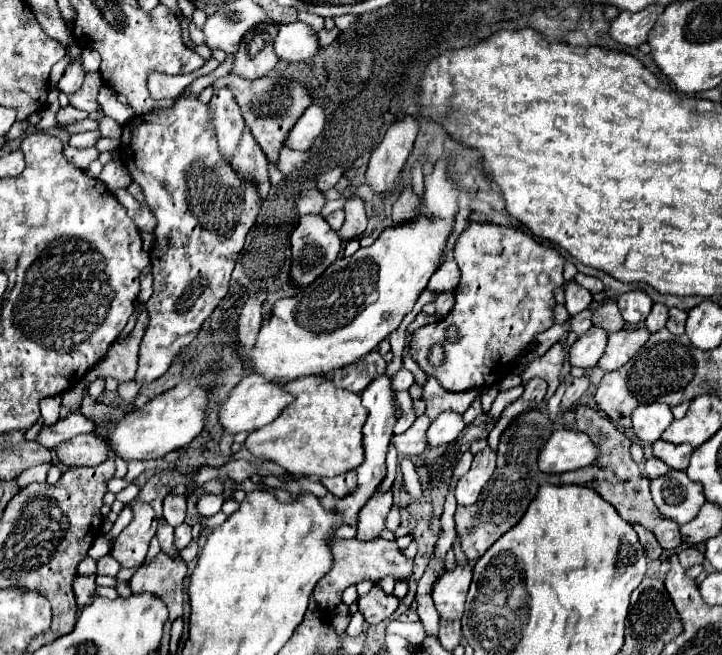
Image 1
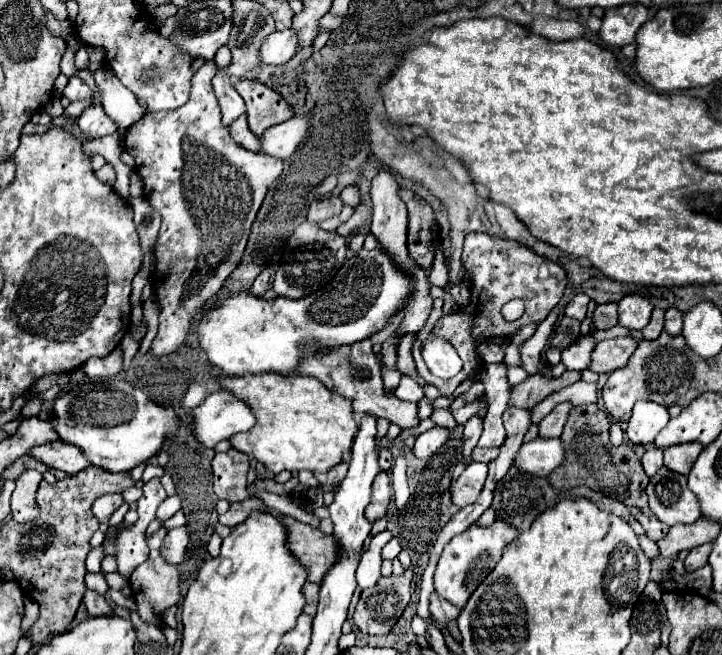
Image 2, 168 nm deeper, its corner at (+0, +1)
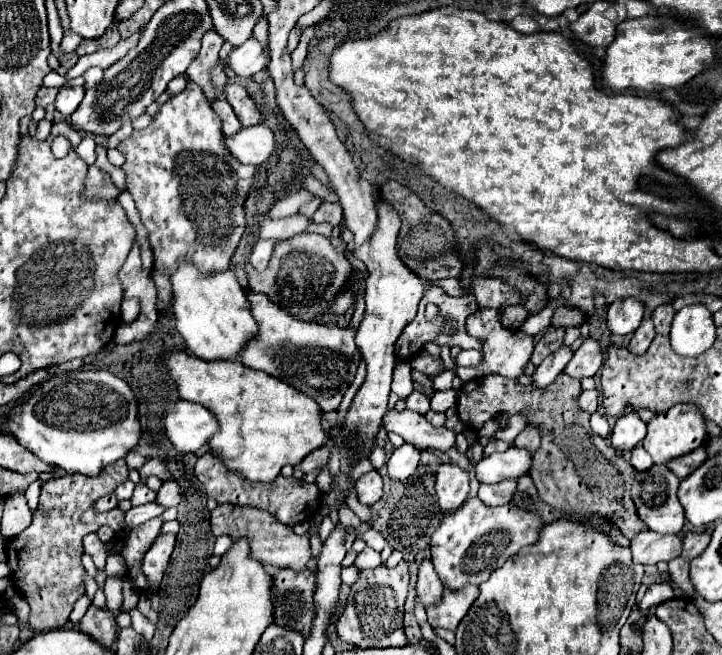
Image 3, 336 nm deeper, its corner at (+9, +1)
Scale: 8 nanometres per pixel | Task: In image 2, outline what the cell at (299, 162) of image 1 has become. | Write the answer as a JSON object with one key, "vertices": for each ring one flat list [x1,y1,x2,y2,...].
{"vertices":[[209,60,197,70,191,80,193,88,187,104,169,112,147,112,125,134,125,150,135,158,135,170,145,184,145,198,163,220,155,244,157,276,153,274,153,290,161,306,159,332,151,346,155,356,171,354,185,342,191,316,219,292,227,276,237,268,245,252,251,224,267,194,267,188,283,170,283,160,249,152,231,140,229,130,221,124,221,110,211,86,215,68,215,62]]}

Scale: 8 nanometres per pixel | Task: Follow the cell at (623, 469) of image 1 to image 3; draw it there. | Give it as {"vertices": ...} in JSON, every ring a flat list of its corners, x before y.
{"vertices":[[564,372,546,388,538,388,532,384,524,386,516,378,490,374,462,384,462,388,458,390,456,410,464,426,476,432,484,426,486,420,496,418,502,412,526,412,528,422,536,424,542,430,542,444,534,454,534,466,530,472,538,488,538,496,546,504,562,512,604,516,612,520,626,538,632,540,634,536,638,536,638,532,646,530,646,524,642,524,630,498,636,470,616,448,612,448,604,438,592,432,590,412,584,412,576,404,576,396,580,394,580,390,580,382,572,376,566,376]]}

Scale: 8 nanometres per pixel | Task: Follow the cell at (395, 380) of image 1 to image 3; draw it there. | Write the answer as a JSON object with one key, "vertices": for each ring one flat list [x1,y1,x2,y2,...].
{"vertices":[[412,392,406,400,406,408,410,408,410,410,416,410,416,412,420,412,420,414,426,414,428,410,430,410,430,400,422,394,422,392]]}

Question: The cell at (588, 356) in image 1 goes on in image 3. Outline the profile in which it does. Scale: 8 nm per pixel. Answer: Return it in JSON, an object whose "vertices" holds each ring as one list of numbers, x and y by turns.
{"vertices":[[560,346,554,354,550,354,534,372,534,384,536,386,548,386,550,382,554,382,554,378,566,368,566,364,570,362,572,350,570,346]]}

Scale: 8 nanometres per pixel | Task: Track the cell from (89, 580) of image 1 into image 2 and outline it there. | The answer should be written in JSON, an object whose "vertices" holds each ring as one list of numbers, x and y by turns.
{"vertices":[[87,590,85,592,85,598,83,598,83,604,87,608,87,616,111,616,113,614,113,608,105,602,103,596,99,596,97,592,93,590]]}

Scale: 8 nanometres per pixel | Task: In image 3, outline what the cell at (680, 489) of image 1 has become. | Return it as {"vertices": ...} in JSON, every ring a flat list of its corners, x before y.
{"vertices":[[654,464,646,472,638,472,634,486,632,486,632,500,638,508,638,516,648,524,650,530,660,532,660,534,680,534,682,526,686,522,682,504,676,496,680,480,664,466,664,464]]}

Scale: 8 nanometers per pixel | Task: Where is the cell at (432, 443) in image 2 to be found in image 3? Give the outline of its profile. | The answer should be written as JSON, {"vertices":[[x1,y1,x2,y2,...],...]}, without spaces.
{"vertices":[[402,444,400,448,394,450,394,454,388,460,388,476,396,480,406,480,408,476,414,474,418,460,420,460,420,450,414,448,414,444]]}

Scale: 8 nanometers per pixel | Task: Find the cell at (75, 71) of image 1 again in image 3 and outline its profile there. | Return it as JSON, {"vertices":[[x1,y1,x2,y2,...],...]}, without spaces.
{"vertices":[[64,86,64,88,60,88,54,106,60,114,70,116,78,108,82,98,84,98,84,88,82,86]]}

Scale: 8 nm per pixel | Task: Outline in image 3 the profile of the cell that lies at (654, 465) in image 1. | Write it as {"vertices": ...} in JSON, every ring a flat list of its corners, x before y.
{"vertices":[[638,444,632,452,630,452,630,464,638,470,638,472,644,472,646,468,650,468,654,462,652,462,652,458,650,458,650,454]]}

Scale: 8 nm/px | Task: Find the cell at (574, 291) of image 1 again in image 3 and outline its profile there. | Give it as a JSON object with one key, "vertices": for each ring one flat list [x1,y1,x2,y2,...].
{"vertices":[[558,306,552,318,552,326,580,326,584,322,584,312,580,308]]}

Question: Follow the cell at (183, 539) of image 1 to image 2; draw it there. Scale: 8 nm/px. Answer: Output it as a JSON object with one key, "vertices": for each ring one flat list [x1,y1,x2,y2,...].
{"vertices":[[185,526,169,530,165,540,163,540,163,544,161,544,161,556,169,564,179,564,185,558,187,544,189,544,189,534,187,534]]}

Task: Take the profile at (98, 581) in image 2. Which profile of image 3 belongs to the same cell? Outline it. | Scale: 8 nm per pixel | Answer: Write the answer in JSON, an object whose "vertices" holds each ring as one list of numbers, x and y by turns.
{"vertices":[[82,594,80,596,80,600,74,604,74,610,72,610,72,614,70,614,70,620,74,622,74,624,78,624,80,622,80,618,84,616,84,612,88,610,88,606,92,604,92,600,86,596,86,594]]}

